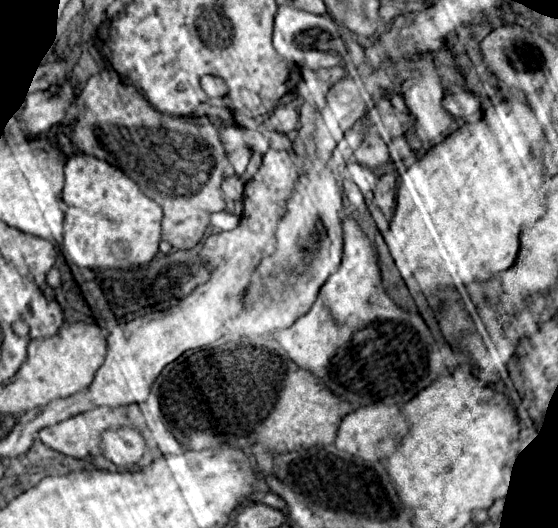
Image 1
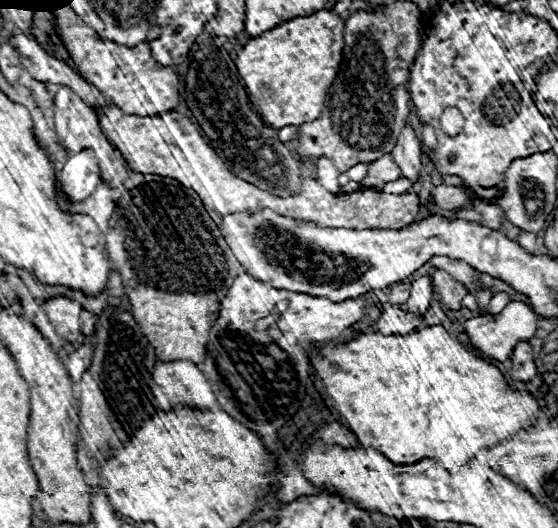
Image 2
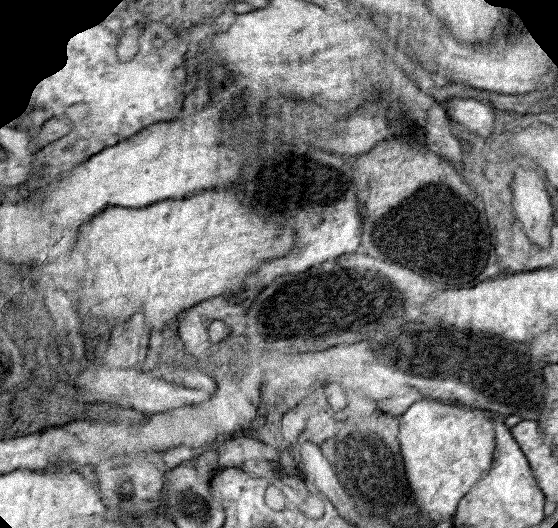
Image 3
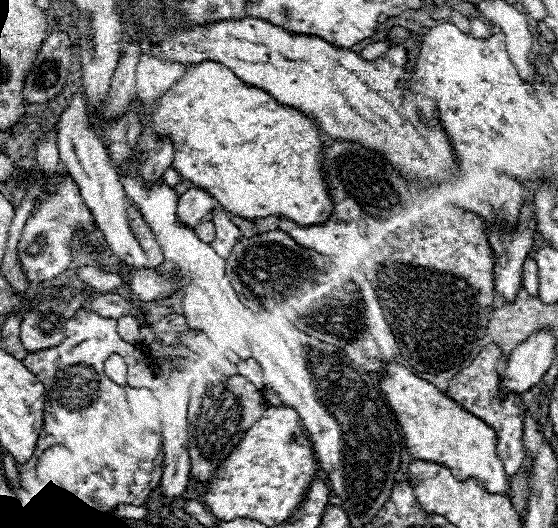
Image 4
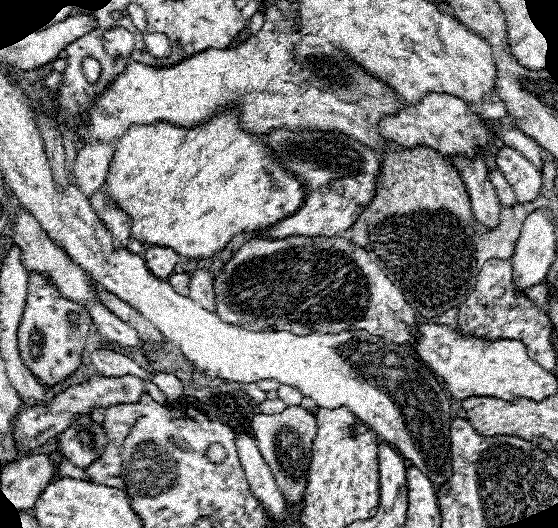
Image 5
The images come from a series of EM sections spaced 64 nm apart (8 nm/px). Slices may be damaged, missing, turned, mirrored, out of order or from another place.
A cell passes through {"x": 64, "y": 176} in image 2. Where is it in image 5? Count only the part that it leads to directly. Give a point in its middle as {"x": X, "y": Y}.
{"x": 534, "y": 250}

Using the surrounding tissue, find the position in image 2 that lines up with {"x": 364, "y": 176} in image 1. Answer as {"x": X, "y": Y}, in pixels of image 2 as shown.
{"x": 423, "y": 293}

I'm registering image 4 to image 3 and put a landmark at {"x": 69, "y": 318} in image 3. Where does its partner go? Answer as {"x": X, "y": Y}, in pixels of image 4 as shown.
{"x": 119, "y": 101}

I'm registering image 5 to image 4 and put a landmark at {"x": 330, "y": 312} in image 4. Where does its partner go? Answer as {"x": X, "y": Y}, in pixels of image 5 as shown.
{"x": 330, "y": 298}

